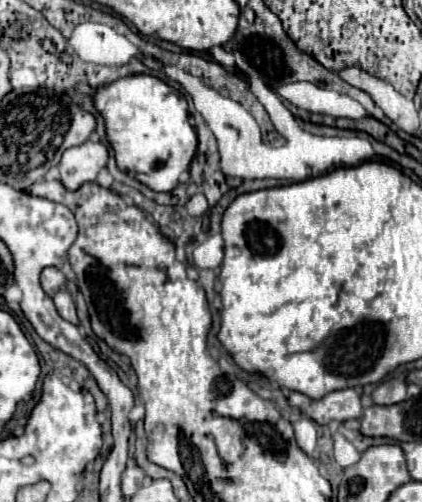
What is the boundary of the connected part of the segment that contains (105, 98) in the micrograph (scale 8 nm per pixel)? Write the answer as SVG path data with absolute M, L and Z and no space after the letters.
M139 73L97 87L91 101L105 121L105 135L113 147L119 171L153 191L173 191L197 149L197 135L187 123L189 113L183 93L159 77Z

